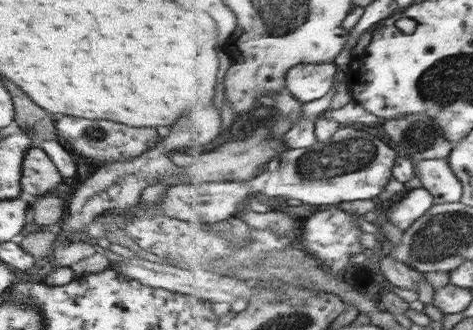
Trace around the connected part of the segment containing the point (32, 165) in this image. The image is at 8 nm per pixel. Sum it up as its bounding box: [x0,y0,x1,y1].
[20,145,64,197]

